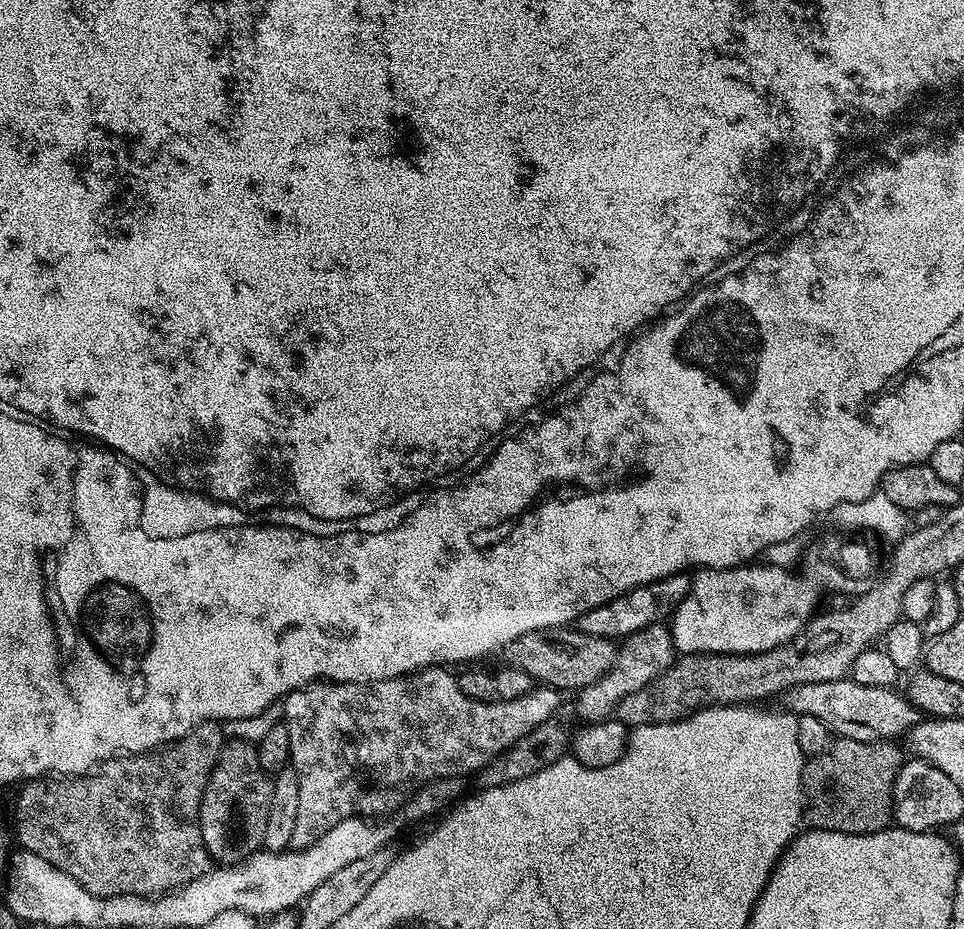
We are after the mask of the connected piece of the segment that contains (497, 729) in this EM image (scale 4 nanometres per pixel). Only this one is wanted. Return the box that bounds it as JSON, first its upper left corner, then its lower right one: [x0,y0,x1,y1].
[282,666,562,848]

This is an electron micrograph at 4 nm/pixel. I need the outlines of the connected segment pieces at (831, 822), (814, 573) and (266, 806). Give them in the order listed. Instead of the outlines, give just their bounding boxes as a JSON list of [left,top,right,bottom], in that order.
[[802,738,906,834],[670,540,877,656],[200,739,273,865]]

